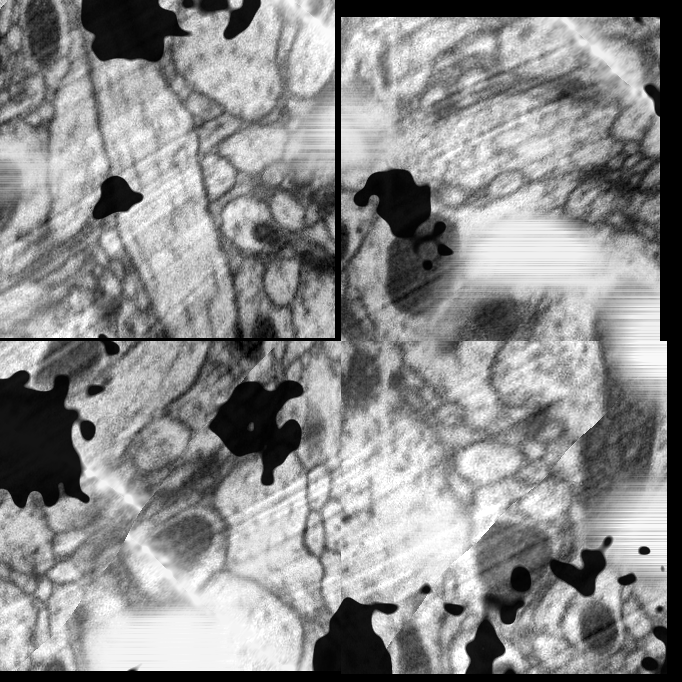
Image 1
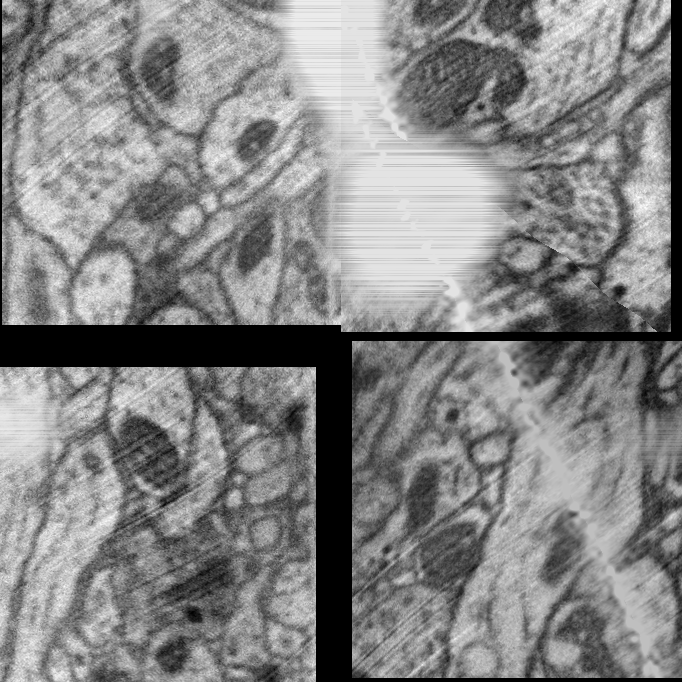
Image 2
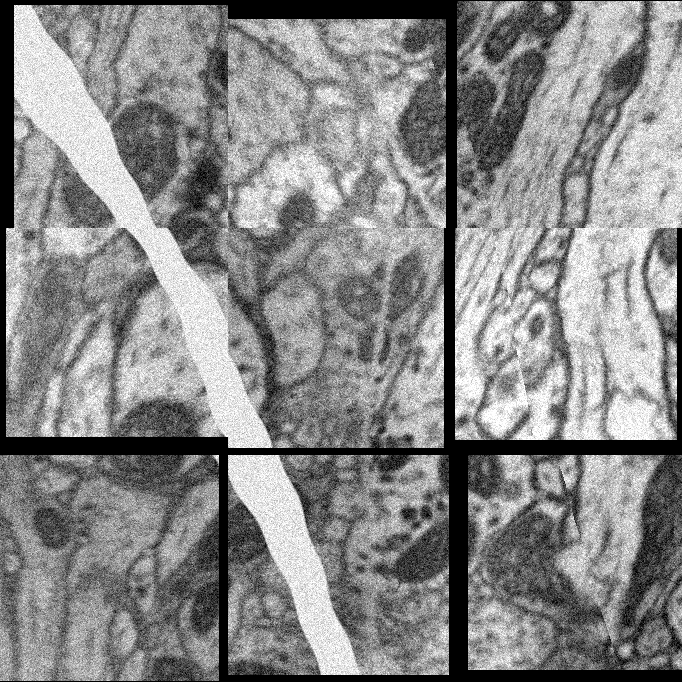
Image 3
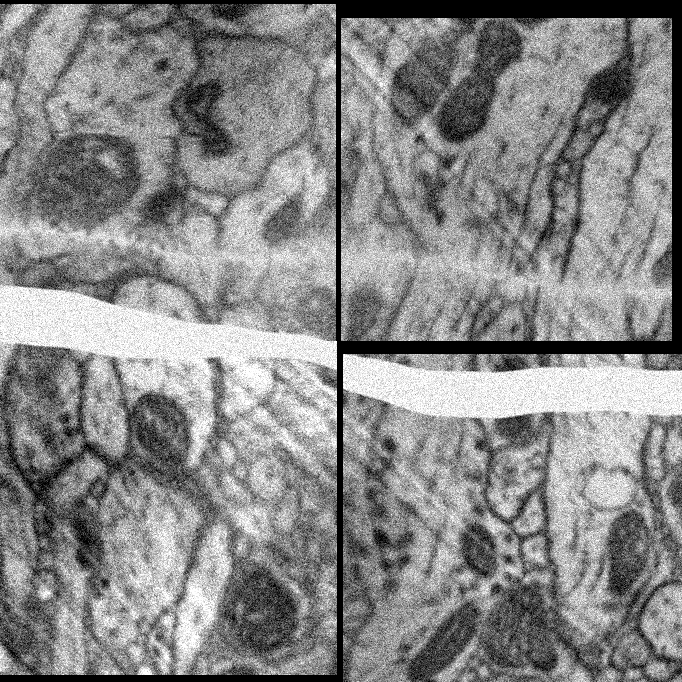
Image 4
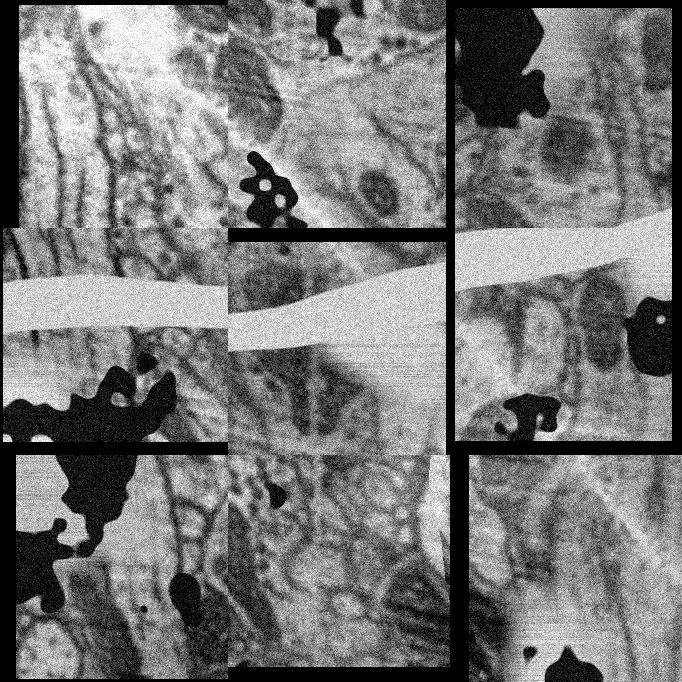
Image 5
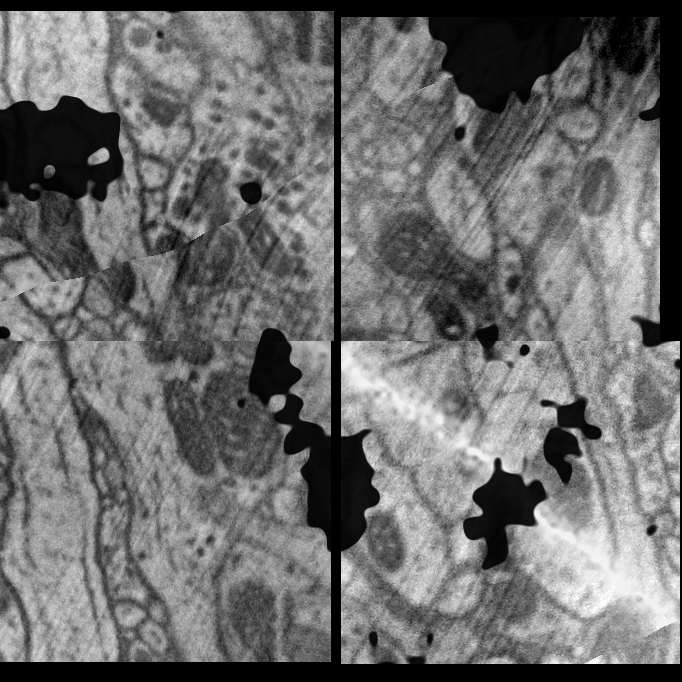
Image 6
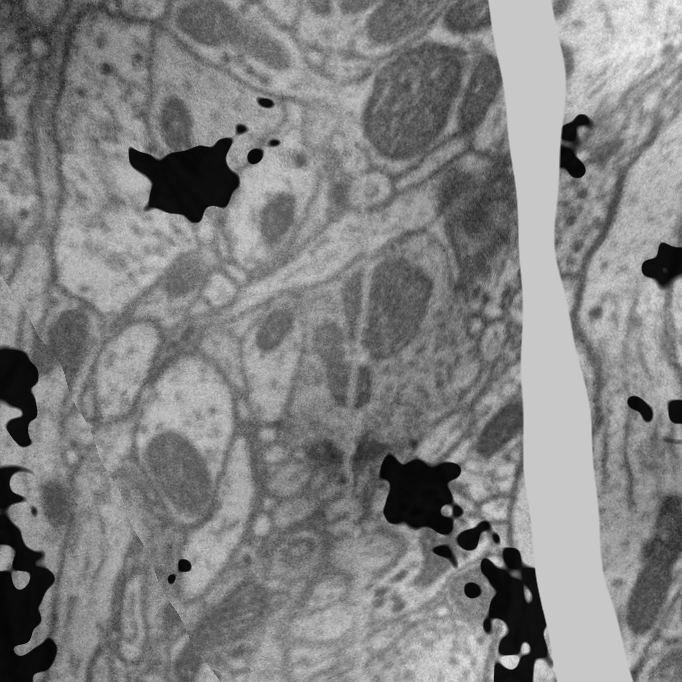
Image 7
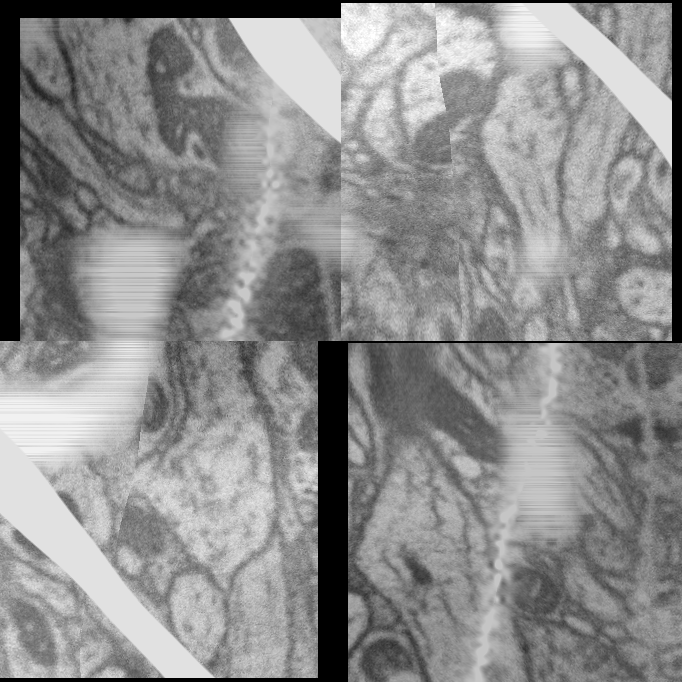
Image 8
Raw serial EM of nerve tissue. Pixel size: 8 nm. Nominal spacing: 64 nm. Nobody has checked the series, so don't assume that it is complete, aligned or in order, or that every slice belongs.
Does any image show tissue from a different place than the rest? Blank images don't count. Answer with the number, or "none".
1

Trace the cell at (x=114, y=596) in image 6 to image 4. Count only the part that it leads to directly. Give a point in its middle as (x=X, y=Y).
(x=551, y=253)

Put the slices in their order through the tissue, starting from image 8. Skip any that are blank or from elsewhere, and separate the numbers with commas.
8, 2, 7, 5, 6, 3, 4

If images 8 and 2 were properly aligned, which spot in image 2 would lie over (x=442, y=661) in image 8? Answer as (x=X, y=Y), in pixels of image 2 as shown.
(x=526, y=627)

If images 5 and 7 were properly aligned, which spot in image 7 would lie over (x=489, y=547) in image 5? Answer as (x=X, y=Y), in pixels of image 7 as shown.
(x=196, y=569)

